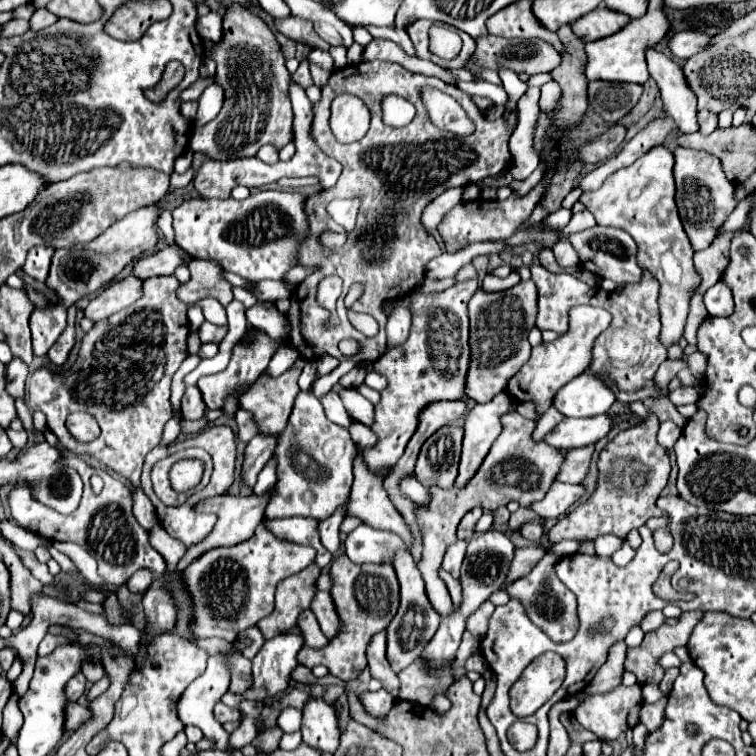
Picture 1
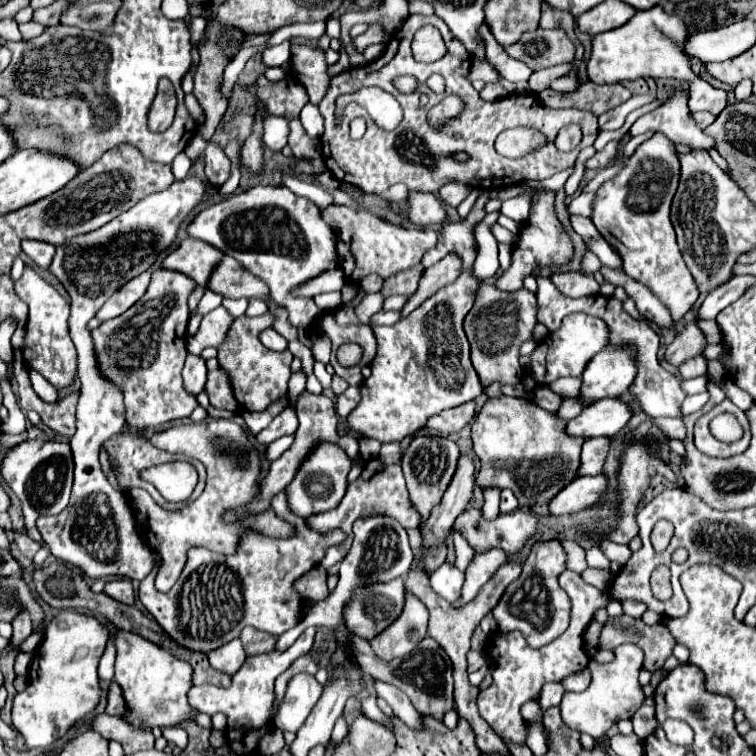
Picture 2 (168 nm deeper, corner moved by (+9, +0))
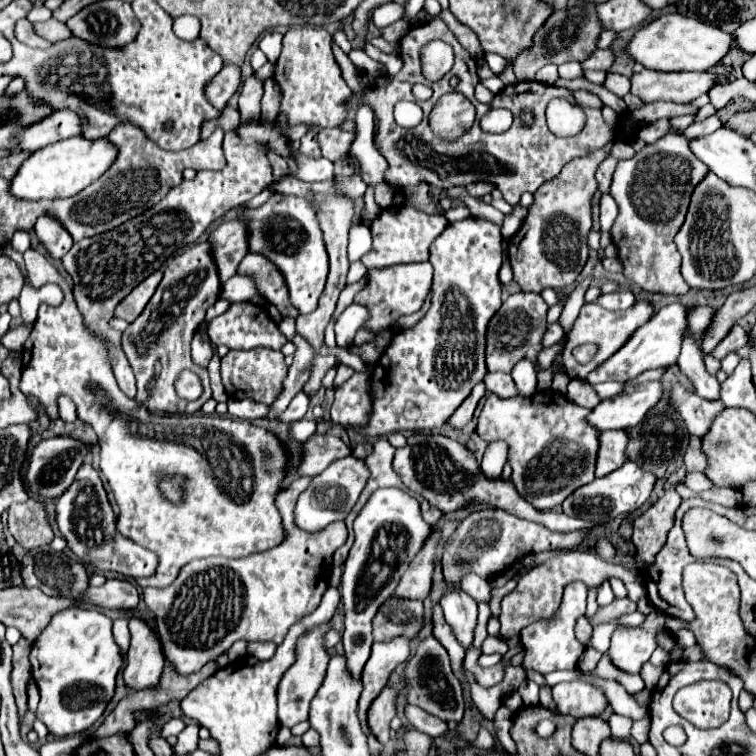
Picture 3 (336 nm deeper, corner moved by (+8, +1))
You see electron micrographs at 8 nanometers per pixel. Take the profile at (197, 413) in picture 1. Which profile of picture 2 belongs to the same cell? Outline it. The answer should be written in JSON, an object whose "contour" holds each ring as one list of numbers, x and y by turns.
{"contour":[[188,353,182,377,184,377,186,389,192,395,198,395,204,389,204,381,206,381,206,363,204,363,204,359,200,355]]}

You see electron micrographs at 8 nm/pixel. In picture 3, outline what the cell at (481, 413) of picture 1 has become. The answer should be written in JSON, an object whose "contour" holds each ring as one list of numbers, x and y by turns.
{"contour":[[433,528,429,538,425,540,421,552,411,560,407,572,403,574,395,596,401,598,419,598,425,600,431,592,431,580,433,580,433,570,435,570,435,550,441,538,441,530]]}

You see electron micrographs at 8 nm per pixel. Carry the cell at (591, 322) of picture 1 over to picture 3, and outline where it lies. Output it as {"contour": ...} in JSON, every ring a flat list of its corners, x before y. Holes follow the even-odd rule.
{"contour":[[635,302,633,308,627,308,627,310,621,310,621,312,609,312,605,308,601,308,599,304,585,304,569,332,569,340,565,344,565,370,569,374,569,378,579,378,579,380,585,380,587,374,597,366,597,364,603,364,605,358,609,358,613,352,617,352,617,348,621,348,621,344,625,344,625,340,639,328,643,326,653,314,653,306,649,302],[579,344,595,344,597,346,597,354,595,358,581,366,575,362,573,358,573,348,579,346]]}

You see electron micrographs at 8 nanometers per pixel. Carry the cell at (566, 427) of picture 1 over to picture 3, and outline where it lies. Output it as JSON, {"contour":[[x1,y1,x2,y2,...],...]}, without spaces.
{"contour":[[659,382,627,388,613,398,601,400,587,416,587,422,599,432,633,428,645,418,645,414,659,402,661,396,663,388]]}

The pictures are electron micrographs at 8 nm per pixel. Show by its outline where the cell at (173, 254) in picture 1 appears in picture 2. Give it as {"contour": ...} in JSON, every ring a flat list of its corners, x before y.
{"contour":[[188,237,180,243,176,251,172,251,164,259,162,267,180,271,192,277,200,287,208,289,208,277,212,275,212,269,216,269,216,265,220,263,220,257,224,257,224,253,220,253,220,249,216,249,214,245]]}

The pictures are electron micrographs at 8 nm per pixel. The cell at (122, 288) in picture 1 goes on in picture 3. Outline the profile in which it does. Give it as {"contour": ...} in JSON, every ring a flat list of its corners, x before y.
{"contour":[[157,270,153,272,149,278,145,278,141,284,137,284,137,288,133,288,133,292,129,296,125,296,117,308,115,308,115,318,121,318,121,320,127,320,127,322,133,322,145,308,145,304,149,302,149,298,153,296,157,284,161,282,161,276,163,272]]}

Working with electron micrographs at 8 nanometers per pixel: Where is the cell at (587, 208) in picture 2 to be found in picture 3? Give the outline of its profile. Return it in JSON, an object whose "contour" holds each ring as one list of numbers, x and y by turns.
{"contour":[[601,194,599,209,600,231,602,233,610,231,618,214,617,204,613,202,613,196,611,194]]}

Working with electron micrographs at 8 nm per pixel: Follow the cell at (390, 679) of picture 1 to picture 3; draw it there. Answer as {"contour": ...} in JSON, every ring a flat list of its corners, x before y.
{"contour":[[407,704,407,706,405,706,405,716,407,716,409,724,411,724,415,730,419,730,419,732,431,736,431,738,443,736,443,734,447,732,447,724,445,724,443,720,439,720,439,718,435,718,435,716,431,716,431,714,427,714,425,710,421,710,421,708,413,706,413,704]]}

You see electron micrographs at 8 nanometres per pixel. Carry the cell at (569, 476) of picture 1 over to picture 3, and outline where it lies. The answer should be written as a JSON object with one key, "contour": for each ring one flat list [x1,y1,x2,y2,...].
{"contour":[[605,430,599,434,599,452,597,452,597,470,595,476,601,478,611,474,621,464,627,462,625,446,627,446,627,432,625,430]]}

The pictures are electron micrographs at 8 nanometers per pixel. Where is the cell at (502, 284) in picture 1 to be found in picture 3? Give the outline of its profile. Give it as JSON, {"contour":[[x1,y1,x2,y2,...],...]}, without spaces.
{"contour":[[609,146,583,158,573,158,561,174,545,182,527,208,527,218,511,238,507,248,513,268,513,280,523,292,541,292,543,288,563,290,571,286,587,262,587,232,591,228,591,196,597,190,595,170,609,154]]}

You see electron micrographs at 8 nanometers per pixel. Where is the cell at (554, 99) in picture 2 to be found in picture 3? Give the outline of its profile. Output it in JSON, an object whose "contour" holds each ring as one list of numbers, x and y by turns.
{"contour":[[643,70,631,78,631,94,639,96,643,102,679,102,687,104,693,98,707,94,715,84,715,76,709,72,677,72,663,74,653,70]]}

